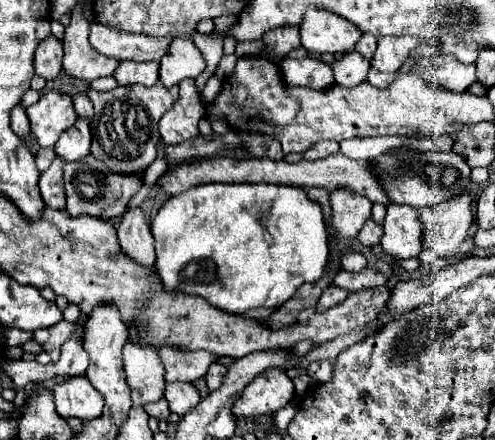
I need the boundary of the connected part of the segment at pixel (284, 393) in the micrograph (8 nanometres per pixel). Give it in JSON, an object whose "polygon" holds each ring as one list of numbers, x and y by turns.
{"polygon":[[271,368,265,376,257,376,241,392,233,404,233,418,253,418,261,414,273,414,293,400,295,388,291,378,281,368]]}

